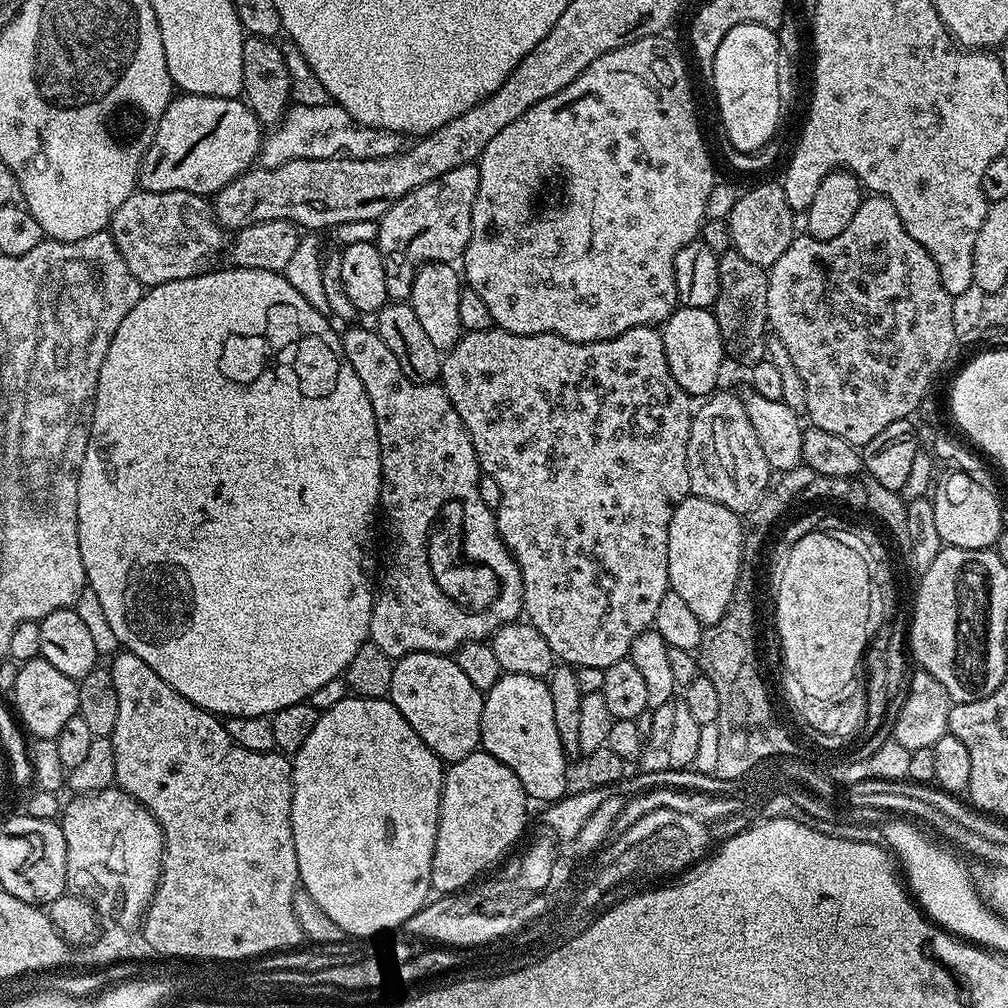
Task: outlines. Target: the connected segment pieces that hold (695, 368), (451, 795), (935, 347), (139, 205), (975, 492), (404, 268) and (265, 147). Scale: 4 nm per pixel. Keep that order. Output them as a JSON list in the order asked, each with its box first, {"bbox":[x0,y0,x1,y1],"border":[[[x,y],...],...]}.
[{"bbox":[662,307,726,398],"border":[[[677,307],[664,321],[662,335],[666,362],[670,366],[670,374],[674,374],[674,382],[678,382],[678,386],[682,386],[682,390],[692,398],[707,398],[717,391],[720,367],[726,364],[726,357],[715,311],[706,308]]]},{"bbox":[431,750,530,894],"border":[[[477,750],[457,764],[448,764],[440,799],[438,834],[434,842],[431,887],[435,891],[437,888],[436,892],[440,894],[458,893],[467,889],[481,874],[487,873],[487,868],[523,834],[524,823],[528,820],[528,804],[530,797],[525,794],[514,770],[510,770],[510,766],[502,766],[502,762],[488,752]]]},{"bbox":[766,194,956,446],"border":[[[875,194],[863,197],[858,206],[858,214],[850,218],[850,226],[838,234],[838,238],[816,240],[813,236],[800,234],[792,239],[786,252],[772,267],[767,269],[768,285],[766,286],[766,302],[768,303],[768,323],[775,339],[786,346],[786,354],[790,354],[790,362],[794,362],[794,370],[802,374],[802,382],[806,382],[806,398],[808,399],[807,419],[815,427],[826,430],[830,434],[838,434],[838,438],[846,438],[846,442],[862,446],[870,442],[877,434],[882,434],[890,422],[909,419],[917,411],[919,404],[929,395],[928,387],[932,379],[940,372],[940,367],[948,360],[952,347],[956,344],[956,312],[952,309],[954,297],[942,286],[942,278],[938,274],[938,266],[930,254],[902,226],[902,218],[898,218],[898,210],[885,198]]]},{"bbox":[108,190,226,288],"border":[[[137,190],[115,211],[108,230],[130,274],[144,288],[199,275],[206,258],[214,257],[226,242],[211,203],[190,191]]]},{"bbox":[930,470,1005,550],"border":[[[948,470],[944,477],[937,479],[930,499],[934,506],[934,523],[938,526],[938,538],[941,545],[949,548],[965,548],[966,550],[991,549],[1000,533],[1005,531],[1004,512],[996,501],[996,496],[984,482],[969,476],[965,472]]]},{"bbox":[374,163,479,302],"border":[[[479,163],[458,166],[458,170],[450,170],[434,182],[410,190],[380,217],[374,243],[378,254],[382,254],[382,266],[386,266],[389,301],[404,302],[411,297],[416,272],[424,264],[447,264],[463,257],[470,242],[479,181]]]},{"bbox":[262,102,406,168],"border":[[[335,102],[322,106],[293,103],[269,132],[272,133],[269,136],[267,133],[262,140],[262,164],[266,168],[277,168],[291,160],[314,158],[381,160],[387,156],[395,156],[406,144],[401,133],[360,124],[341,104]]]}]

